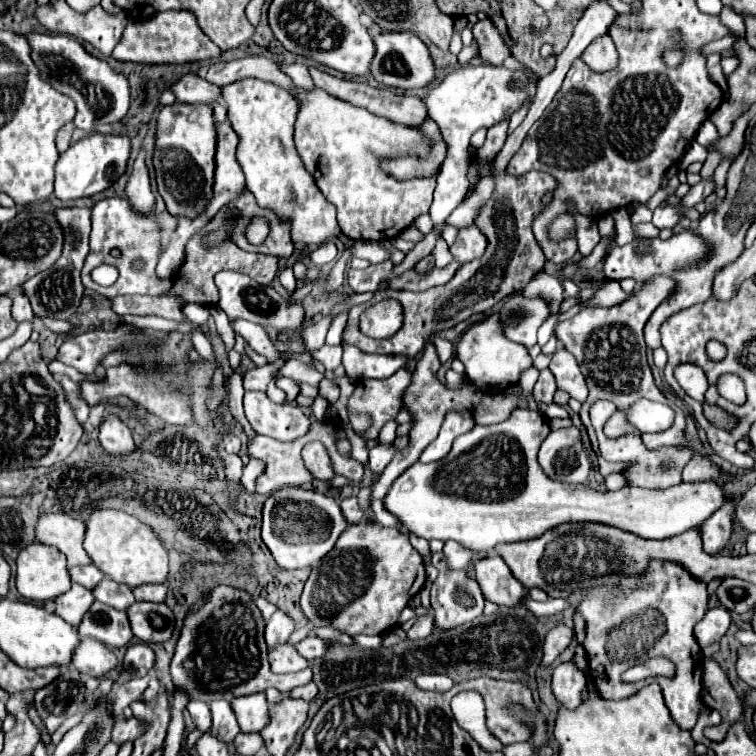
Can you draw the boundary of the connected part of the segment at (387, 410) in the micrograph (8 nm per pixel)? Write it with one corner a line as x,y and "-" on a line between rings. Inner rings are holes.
397,370
393,376
385,380
359,380
357,382
357,388
353,392
351,412
369,414
371,426
367,428
367,440
377,438
383,424
397,418
403,406
401,396
409,384
411,384
409,370

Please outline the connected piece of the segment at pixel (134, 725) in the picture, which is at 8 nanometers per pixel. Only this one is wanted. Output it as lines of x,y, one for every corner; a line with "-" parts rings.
135,718
117,720
115,722
115,730
113,730
113,742
119,746
125,740
135,740
135,736
139,736
141,730
143,730
143,726

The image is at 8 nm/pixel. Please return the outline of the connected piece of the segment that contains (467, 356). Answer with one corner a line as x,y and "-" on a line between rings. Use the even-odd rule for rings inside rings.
491,314
487,320
469,326
461,338
455,342
455,354
465,366
465,374
481,392
485,394
499,394
519,382
523,370
531,366
531,356
527,348
515,342
509,342
503,336
503,326
499,324
499,316

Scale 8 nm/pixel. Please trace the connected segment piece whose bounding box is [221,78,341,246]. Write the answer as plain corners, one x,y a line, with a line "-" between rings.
257,78
223,86
221,96
227,104
227,120
239,136
237,162
245,172
247,188
257,198
257,204
291,218
291,238
295,242
311,246
339,236
341,230
335,220
335,208
325,200
313,176
305,170
293,144
293,124
299,110
297,100
287,90

